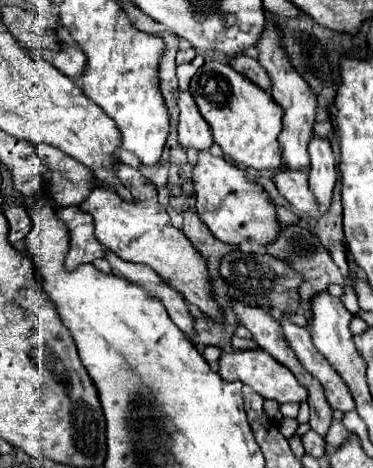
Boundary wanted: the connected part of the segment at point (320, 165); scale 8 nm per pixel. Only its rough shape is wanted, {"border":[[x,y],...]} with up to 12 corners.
{"border":[[327,138],[309,142],[313,188],[321,210],[331,202],[337,180],[335,156]]}

